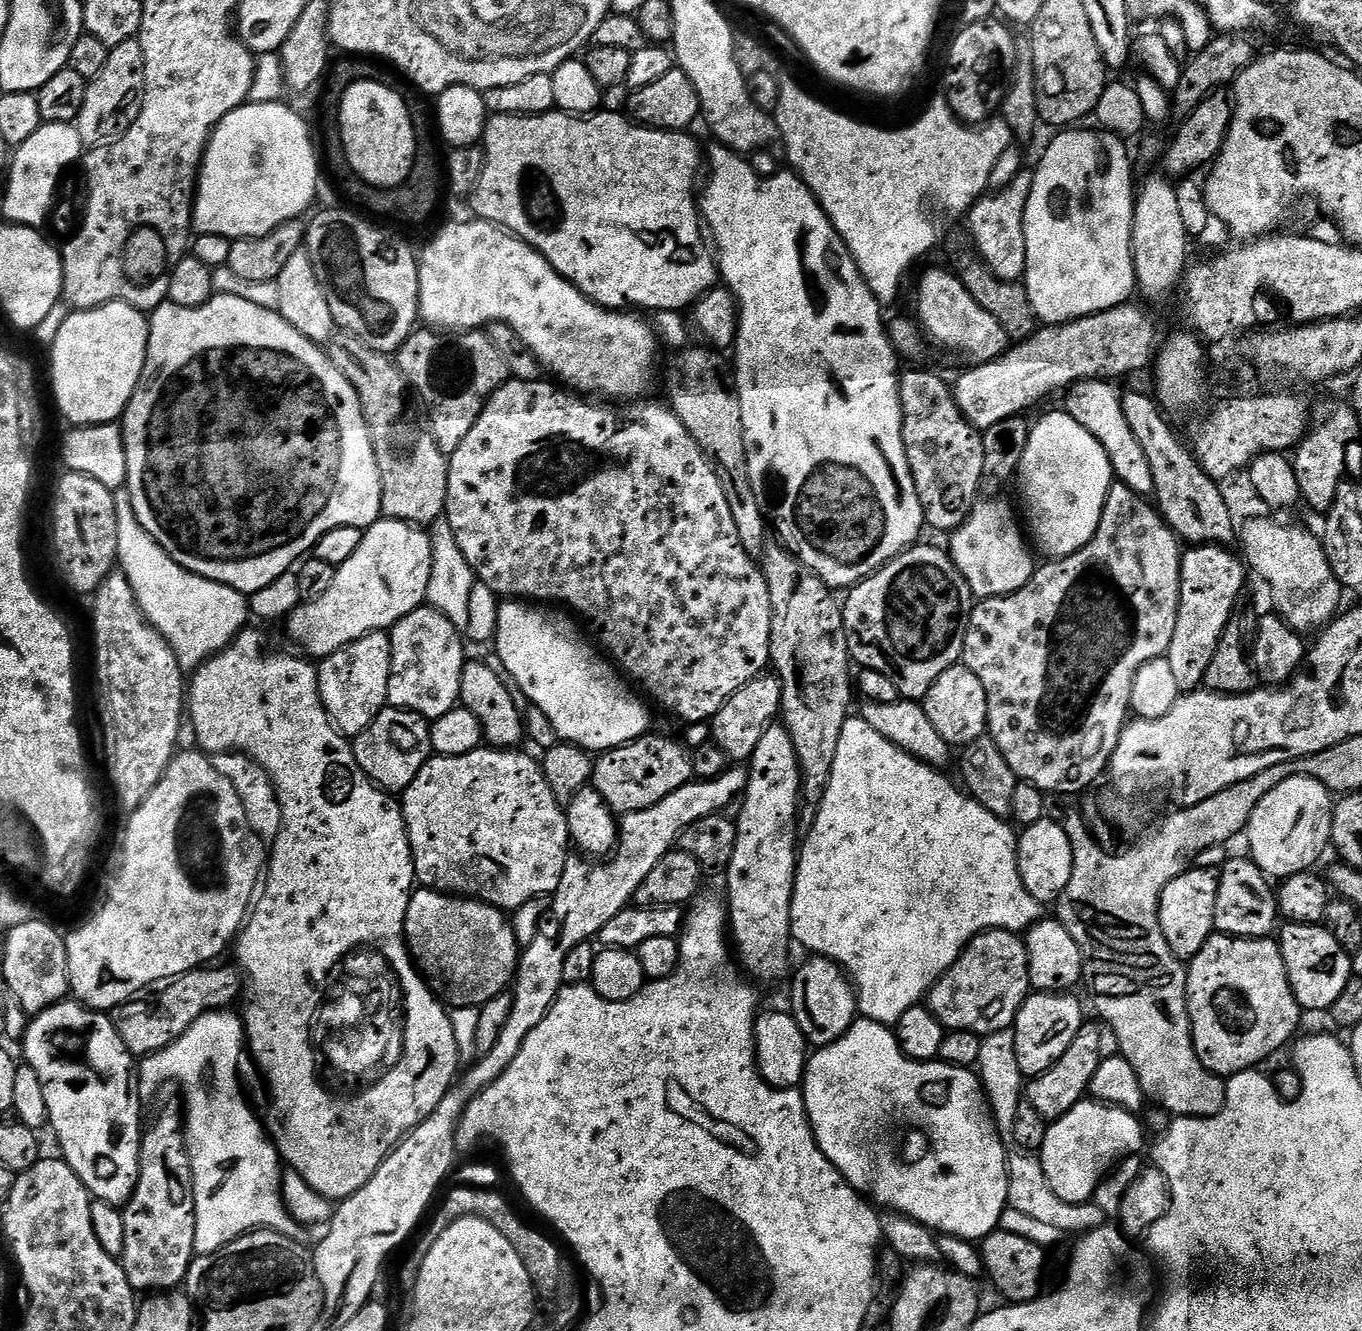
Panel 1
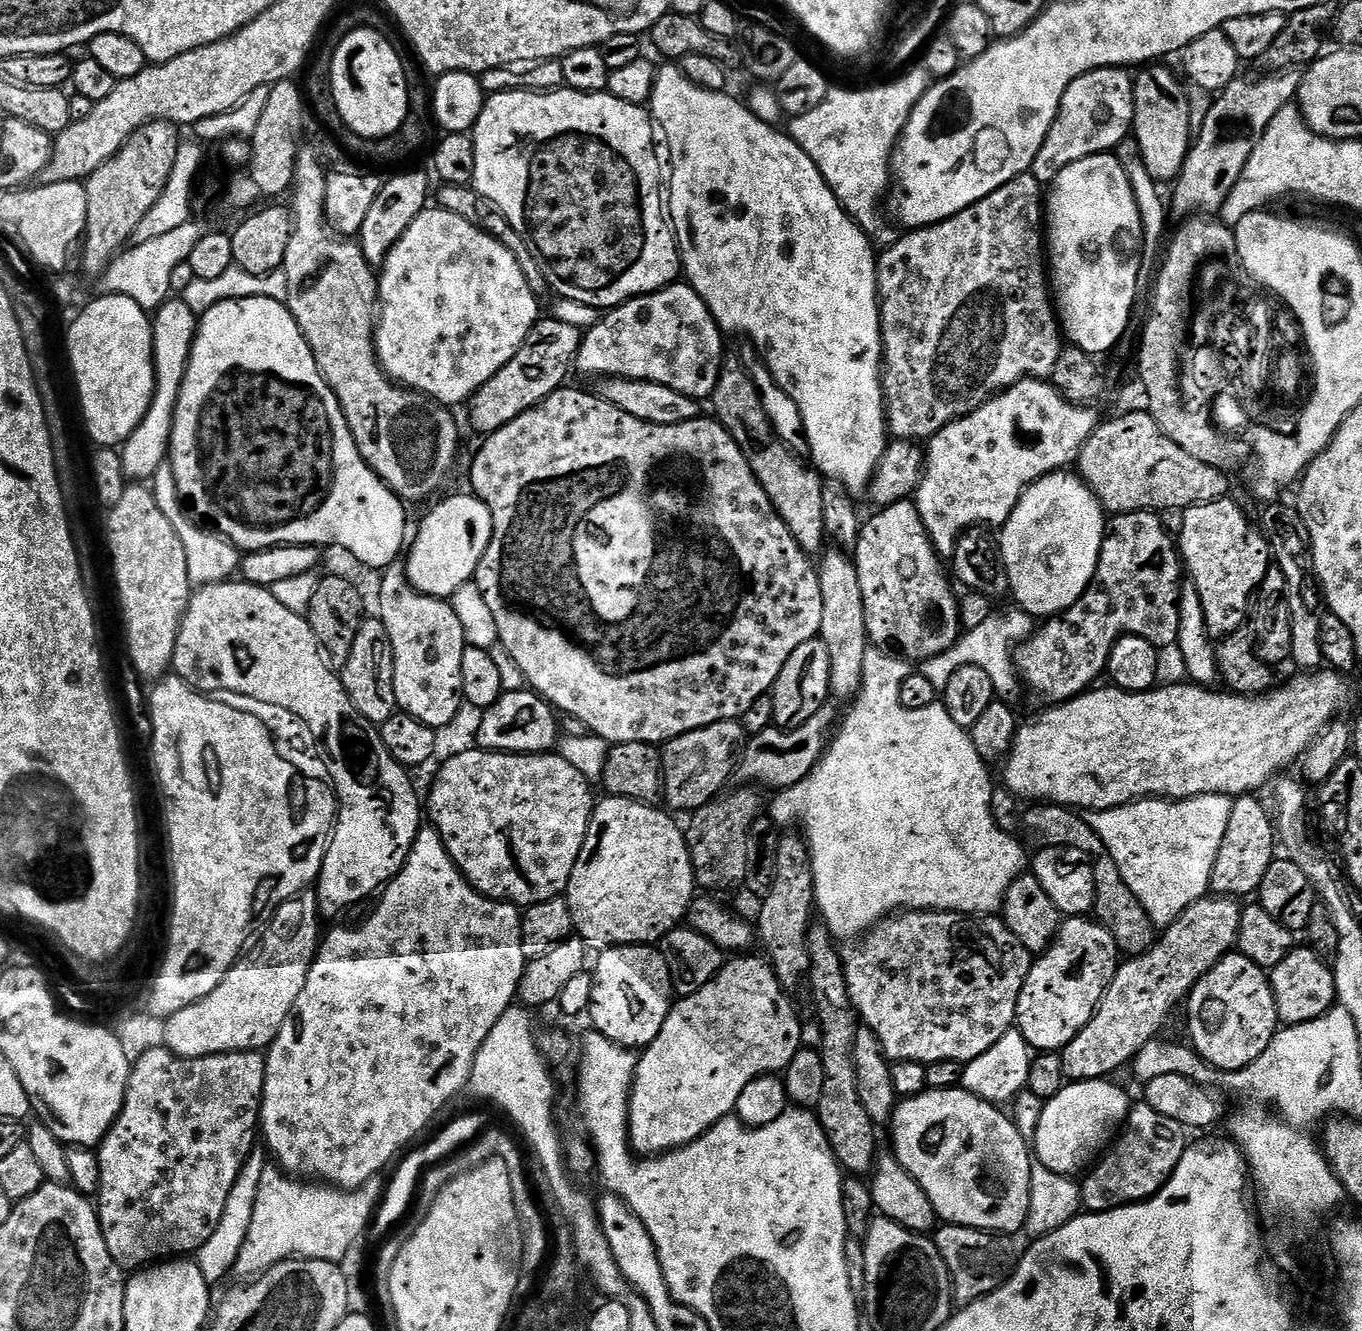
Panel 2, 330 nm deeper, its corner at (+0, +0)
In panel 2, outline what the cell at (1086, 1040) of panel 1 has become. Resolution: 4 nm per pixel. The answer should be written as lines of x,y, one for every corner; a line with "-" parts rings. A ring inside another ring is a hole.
1213,895
1194,902
1168,928
1159,933
1158,939
1151,948
1133,955
1117,967
1114,978
1106,990
1104,1000
1096,1008
1090,1022
1060,1052
1062,1070
1069,1081
1102,1080
1111,1077
1111,1072
1124,1068
1135,1061
1138,1050
1146,1046
1146,1042
1157,1039
1164,1028
1164,1023
1172,1016
1176,1007
1191,992
1192,987
1212,969
1218,961
1229,955
1236,948
1236,939
1240,929
1241,905
1235,899

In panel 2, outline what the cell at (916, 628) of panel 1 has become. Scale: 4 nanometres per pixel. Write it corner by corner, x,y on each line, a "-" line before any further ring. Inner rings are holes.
912,500
873,513
863,521
854,549
871,647
909,662
934,658
950,650
962,635
960,600
952,589
953,581
944,573
945,561
933,546

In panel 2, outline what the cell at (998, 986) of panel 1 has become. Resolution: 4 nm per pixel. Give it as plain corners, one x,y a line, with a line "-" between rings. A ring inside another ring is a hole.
904,910
881,920
875,928
864,933
855,943
845,947
842,955
846,986
852,999
852,1007
855,1008
856,1015
862,1021
863,1027
869,1028
876,1035
889,1061
898,1064
918,1062
925,1066
934,1062
954,1062
963,1065
969,1060
986,1054
986,1050
990,1050
990,1046
994,1046
994,1042
998,1042
998,1038
1002,1038
1002,1034
1013,1031
1016,1022
1018,994
1022,994
1022,986
1034,963
1033,953
1028,952
1026,946
1022,946
1022,942
1018,942
1018,938
1014,938
1012,931
1004,925
1003,919
992,914
933,912
931,910

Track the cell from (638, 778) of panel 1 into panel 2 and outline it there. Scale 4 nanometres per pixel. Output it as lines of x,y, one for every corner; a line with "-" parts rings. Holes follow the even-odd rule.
740,720
714,722
710,726
690,730
668,741
663,745
660,754
660,765
664,775
663,803
668,803
667,807
673,813
691,814
706,806
711,800
717,799
729,787
728,779
737,771
745,747
746,733

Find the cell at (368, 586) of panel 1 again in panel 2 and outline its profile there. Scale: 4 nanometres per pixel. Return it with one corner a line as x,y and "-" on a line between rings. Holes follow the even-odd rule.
471,494
446,497
425,514
416,532
416,541
413,544
411,541
407,549
408,581
424,596
451,598
463,584
475,577
476,567
490,546
491,537
490,510
479,498

